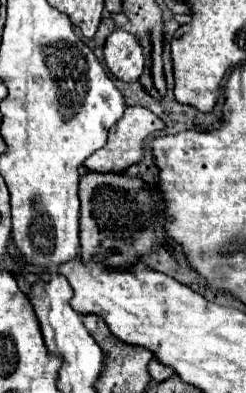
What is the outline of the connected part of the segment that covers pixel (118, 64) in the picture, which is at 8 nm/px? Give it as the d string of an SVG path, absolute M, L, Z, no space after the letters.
M116 29L104 45L108 69L122 81L136 81L144 71L144 51L138 39L122 29Z

